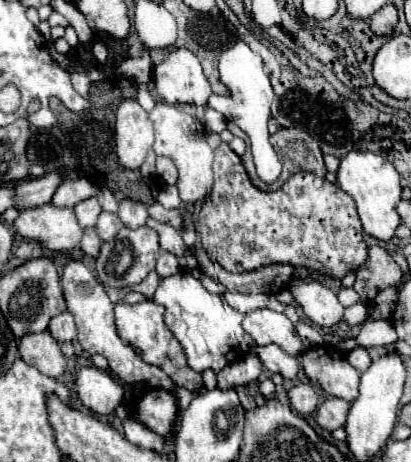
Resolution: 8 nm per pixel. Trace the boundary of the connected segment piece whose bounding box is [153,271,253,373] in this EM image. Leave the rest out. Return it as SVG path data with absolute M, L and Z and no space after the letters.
M179 271L177 275L161 279L153 301L165 307L165 323L177 337L177 341L183 345L187 363L191 369L203 373L207 369L213 369L215 373L227 367L229 363L241 359L247 355L247 351L253 345L253 339L247 335L241 327L243 313L231 309L221 295L209 293L199 279L195 279L189 271Z

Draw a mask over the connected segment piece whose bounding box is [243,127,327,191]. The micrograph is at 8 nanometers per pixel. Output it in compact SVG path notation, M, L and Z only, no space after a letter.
M279 127L275 133L273 133L273 147L277 147L277 153L281 157L281 163L283 163L283 173L281 177L267 185L263 183L257 173L255 173L255 167L253 167L253 157L251 157L251 151L247 147L245 155L243 155L243 165L253 181L255 187L259 187L261 191L273 191L273 189L279 189L293 173L299 173L299 171L311 171L319 177L325 177L327 175L327 169L325 169L325 163L323 163L323 153L319 149L319 145L315 143L315 139L311 139L311 135L307 135L305 131L301 129L295 129L295 127Z

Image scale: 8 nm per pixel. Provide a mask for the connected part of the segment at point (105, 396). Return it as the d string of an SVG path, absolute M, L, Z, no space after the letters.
M83 367L75 377L75 391L81 403L97 415L113 415L125 401L121 383L103 369Z

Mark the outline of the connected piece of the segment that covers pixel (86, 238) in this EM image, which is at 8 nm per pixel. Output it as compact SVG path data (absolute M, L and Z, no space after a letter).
M93 227L85 229L83 233L83 239L81 239L81 249L85 255L91 255L91 257L97 257L99 255L99 249L101 249L101 239L97 235L97 231Z

